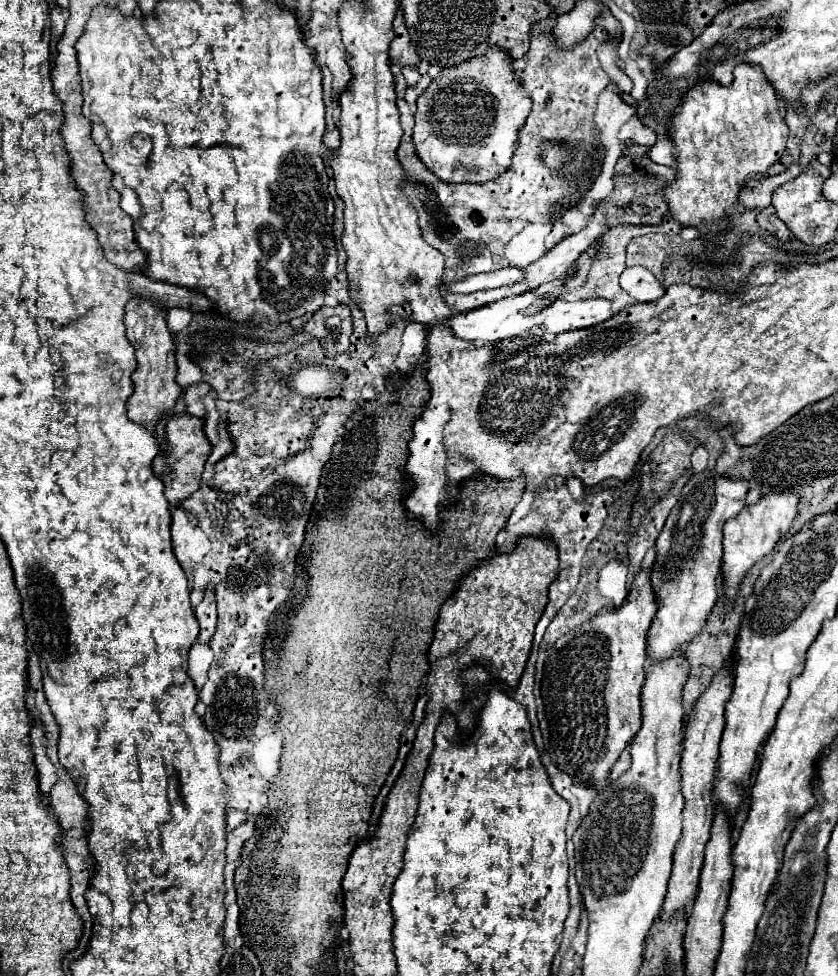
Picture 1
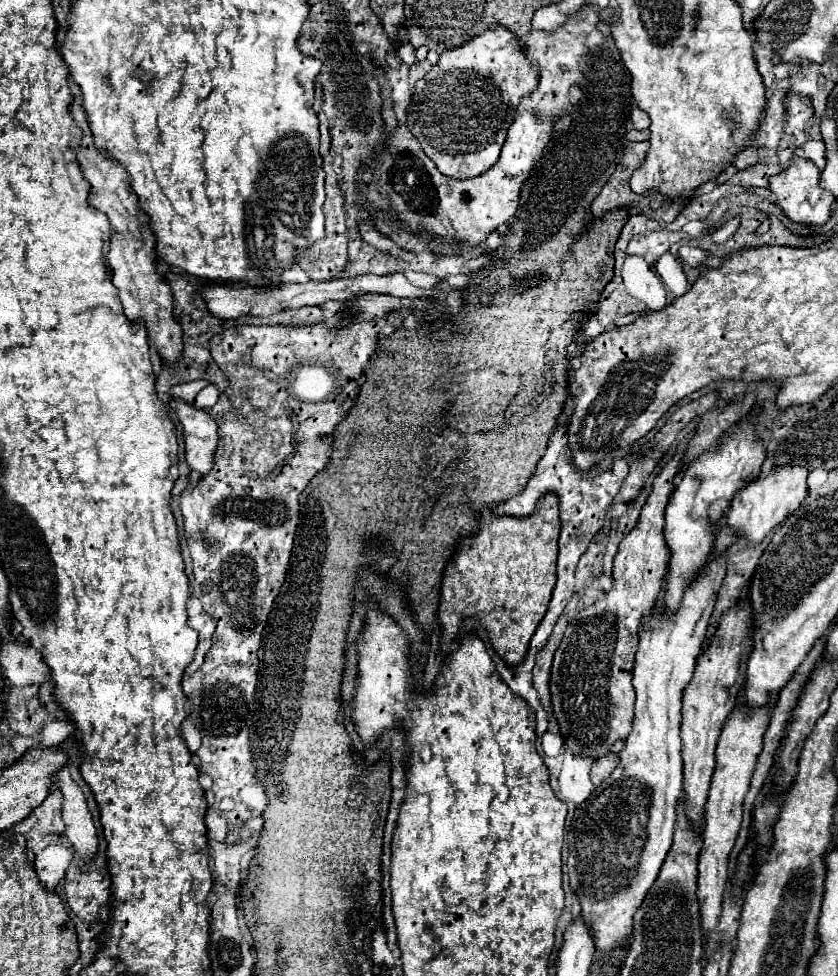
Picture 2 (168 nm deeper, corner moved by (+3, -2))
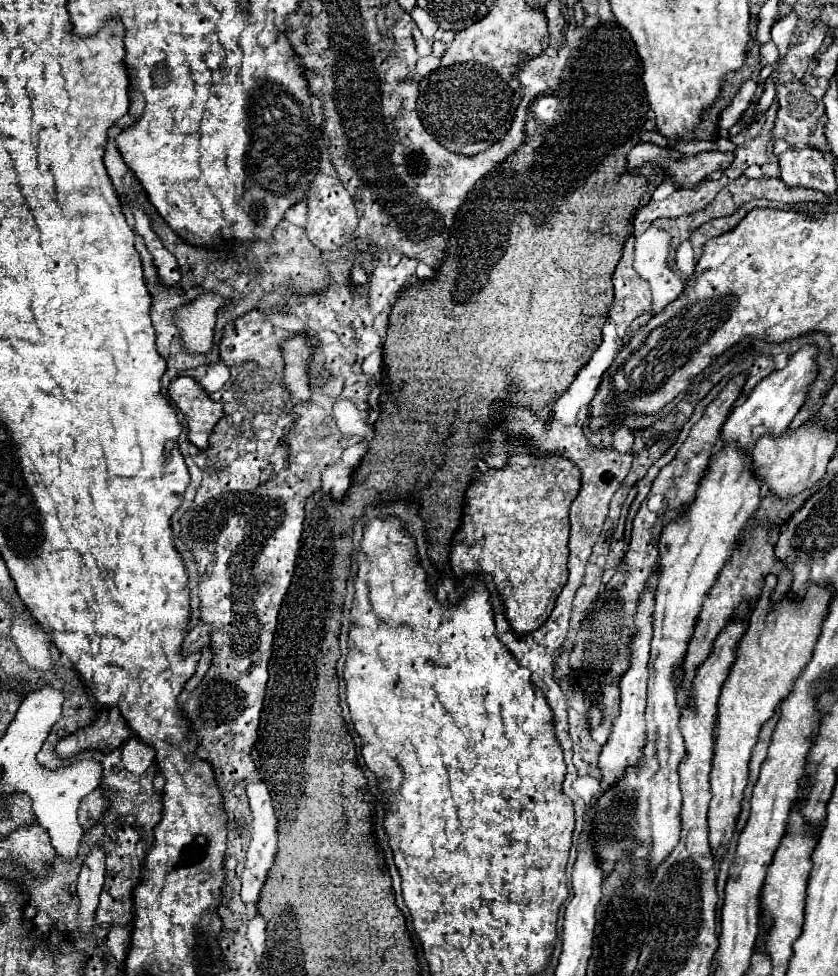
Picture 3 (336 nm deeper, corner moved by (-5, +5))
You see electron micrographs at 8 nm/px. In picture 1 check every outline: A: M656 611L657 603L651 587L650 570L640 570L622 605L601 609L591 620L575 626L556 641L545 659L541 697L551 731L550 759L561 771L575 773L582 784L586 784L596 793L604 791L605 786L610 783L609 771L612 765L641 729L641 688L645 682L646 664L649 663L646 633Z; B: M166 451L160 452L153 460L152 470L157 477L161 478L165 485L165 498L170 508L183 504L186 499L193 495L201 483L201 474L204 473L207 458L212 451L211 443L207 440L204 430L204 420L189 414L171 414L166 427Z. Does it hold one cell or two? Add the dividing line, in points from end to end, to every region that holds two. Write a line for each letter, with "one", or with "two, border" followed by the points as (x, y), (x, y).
A: one
B: one

